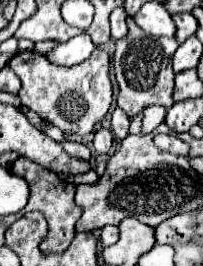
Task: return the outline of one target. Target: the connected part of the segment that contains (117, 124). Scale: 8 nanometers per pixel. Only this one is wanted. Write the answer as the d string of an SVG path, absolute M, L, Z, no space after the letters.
M116 108L114 114L112 114L112 130L114 130L114 136L118 140L126 138L128 136L128 126L130 126L130 118L126 116L126 112L122 112L120 108Z

